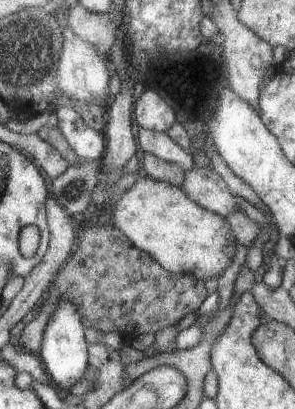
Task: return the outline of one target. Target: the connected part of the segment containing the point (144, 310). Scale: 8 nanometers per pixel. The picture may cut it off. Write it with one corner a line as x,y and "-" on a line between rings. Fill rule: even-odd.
105,219
89,221
82,231
77,231
77,235
76,247
49,283
36,318
23,328
17,338
18,344
26,350
40,351
45,324
59,300
74,303
88,334
94,331
117,331
126,345
141,333
154,334
162,327
177,326
187,313
196,314
206,297
201,280
164,270
146,251
131,245

